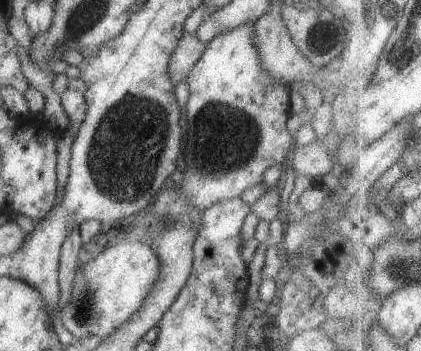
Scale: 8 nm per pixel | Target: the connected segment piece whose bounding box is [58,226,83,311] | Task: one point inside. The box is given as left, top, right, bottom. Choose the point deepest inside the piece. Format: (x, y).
(68, 265)

